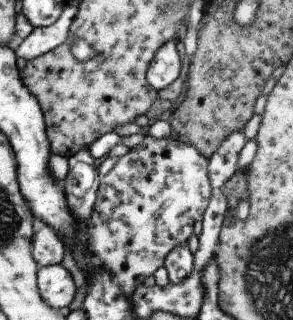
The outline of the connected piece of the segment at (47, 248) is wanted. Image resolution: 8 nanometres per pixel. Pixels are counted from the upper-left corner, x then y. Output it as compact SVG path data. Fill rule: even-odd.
M48 224L42 225L42 228L36 231L31 244L33 258L40 268L60 264L66 255L66 247L61 237Z

